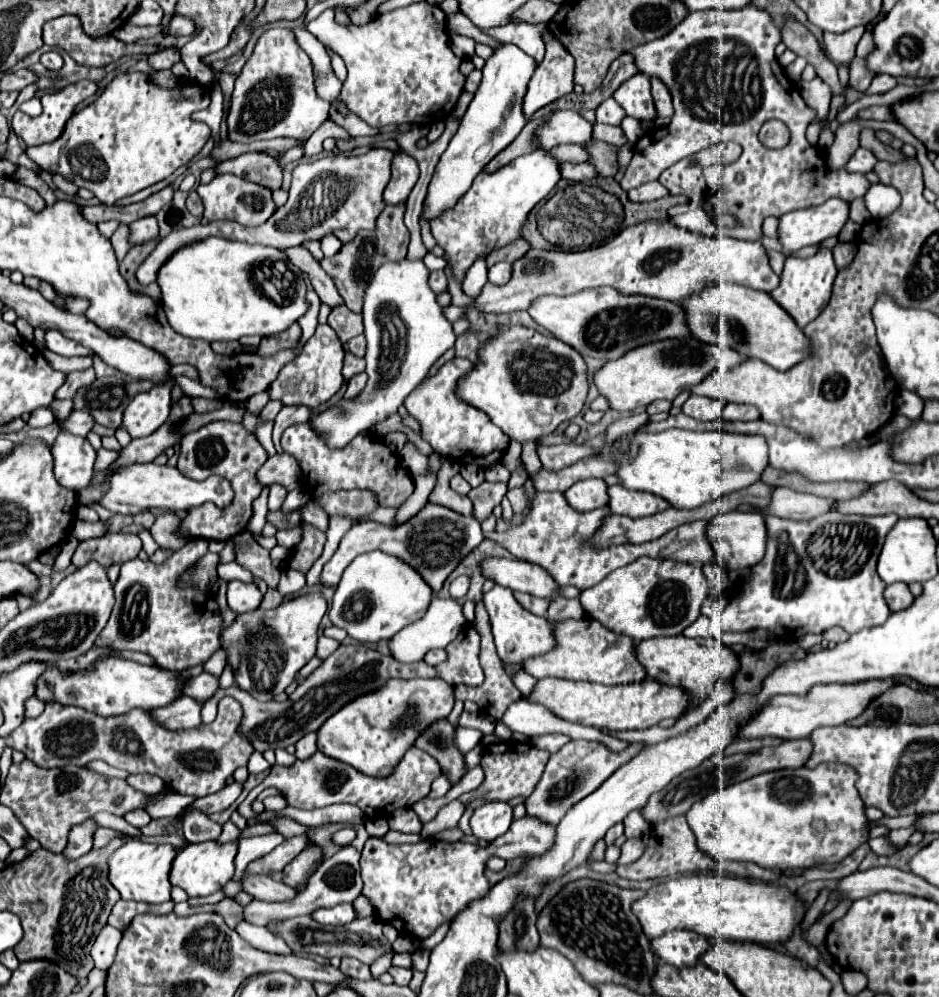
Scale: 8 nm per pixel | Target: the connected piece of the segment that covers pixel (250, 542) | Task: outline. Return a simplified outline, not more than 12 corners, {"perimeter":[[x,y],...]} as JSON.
{"perimeter":[[249,530],[231,538],[235,562],[277,588],[279,568]]}

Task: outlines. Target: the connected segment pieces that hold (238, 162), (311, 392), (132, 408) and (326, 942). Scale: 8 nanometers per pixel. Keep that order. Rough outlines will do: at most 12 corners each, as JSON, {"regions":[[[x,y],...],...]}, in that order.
{"regions":[[[245,152],[215,164],[217,174],[239,174],[281,188],[277,158]],[[319,324],[269,388],[283,404],[325,404],[339,390],[345,352]],[[171,384],[153,386],[127,404],[131,438],[151,436],[171,412]],[[311,916],[267,930],[297,954],[373,964],[391,950],[377,916],[323,926]]]}

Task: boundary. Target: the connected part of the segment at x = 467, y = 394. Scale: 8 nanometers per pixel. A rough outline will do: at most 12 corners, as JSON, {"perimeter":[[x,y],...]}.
{"perimeter":[[501,328],[457,396],[539,442],[587,400],[583,356]]}

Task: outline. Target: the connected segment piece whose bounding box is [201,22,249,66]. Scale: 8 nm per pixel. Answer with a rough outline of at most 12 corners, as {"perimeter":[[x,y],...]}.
{"perimeter":[[239,22],[227,48],[207,54],[203,64],[225,60],[243,50],[249,40],[249,26]]}

